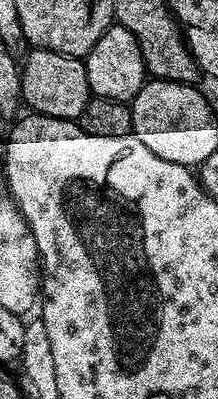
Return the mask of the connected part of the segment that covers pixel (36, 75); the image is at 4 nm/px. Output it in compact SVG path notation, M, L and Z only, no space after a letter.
M29 48L20 65L20 96L33 114L60 117L63 121L79 118L90 99L92 88L86 79L86 67L79 57L49 49Z

